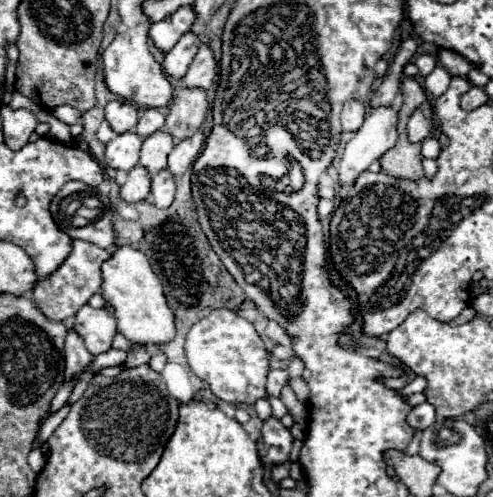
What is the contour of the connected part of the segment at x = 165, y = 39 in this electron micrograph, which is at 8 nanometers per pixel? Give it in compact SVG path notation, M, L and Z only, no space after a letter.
M182 6L178 8L172 16L160 20L160 22L154 22L150 26L150 38L154 40L154 44L168 52L172 46L176 46L176 42L192 28L196 20L196 12L194 12L194 6Z

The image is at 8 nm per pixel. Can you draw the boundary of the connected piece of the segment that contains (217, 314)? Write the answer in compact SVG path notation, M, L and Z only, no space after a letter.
M216 308L196 322L186 336L184 352L190 370L210 386L216 398L236 406L254 406L256 400L270 398L266 392L270 354L254 326L236 312L228 308Z

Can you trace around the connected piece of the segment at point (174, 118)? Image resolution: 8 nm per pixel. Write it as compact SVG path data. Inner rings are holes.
M180 86L168 108L164 130L174 140L184 140L202 126L208 112L208 92L204 88Z

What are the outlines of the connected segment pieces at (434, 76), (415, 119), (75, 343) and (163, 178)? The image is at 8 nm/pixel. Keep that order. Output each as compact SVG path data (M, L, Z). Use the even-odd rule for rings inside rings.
M436 66L428 76L426 76L426 82L424 82L424 88L432 94L432 96L442 96L446 92L446 88L450 86L450 72L444 68L444 66Z
M416 110L408 122L408 140L410 142L422 142L430 134L430 124L424 118L420 110Z
M74 328L68 330L66 346L64 346L64 358L66 358L66 370L64 370L64 376L66 378L70 378L74 374L80 374L92 362L92 358L94 358L86 350L84 338Z
M162 170L152 178L152 192L150 202L158 208L168 208L174 202L176 194L176 180L170 174L170 170Z

